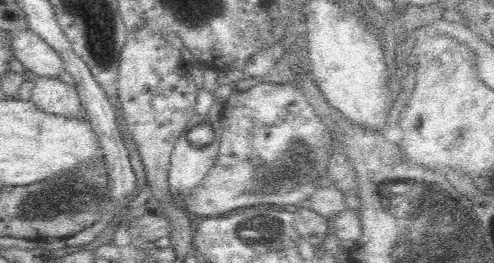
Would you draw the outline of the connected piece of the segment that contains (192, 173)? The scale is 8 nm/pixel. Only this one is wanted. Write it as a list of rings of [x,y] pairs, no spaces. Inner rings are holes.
[[[188,132],[182,134],[172,150],[172,158],[170,158],[170,176],[168,176],[168,184],[170,190],[174,194],[182,192],[190,192],[194,190],[210,172],[210,168],[214,168],[214,162],[218,158],[218,146],[210,148],[196,148],[190,144],[188,140]]]

